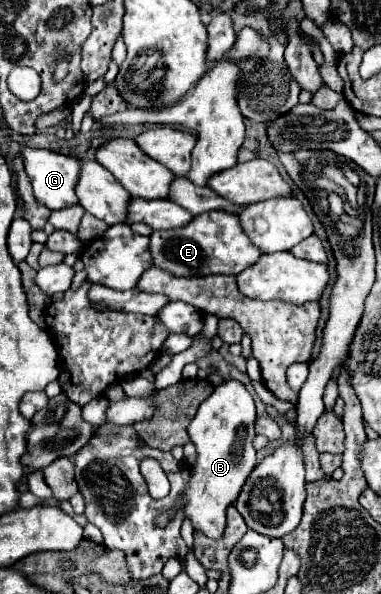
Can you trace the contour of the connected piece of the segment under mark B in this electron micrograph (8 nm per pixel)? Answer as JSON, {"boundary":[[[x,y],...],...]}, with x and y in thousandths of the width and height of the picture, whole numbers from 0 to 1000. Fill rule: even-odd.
{"boundary":[[[585,641],[564,648],[549,672],[528,678],[496,715],[496,736],[517,753],[517,776],[501,786],[501,810],[480,827],[475,847],[486,870],[543,904],[575,907],[591,891],[591,857],[617,847],[648,800],[669,786],[669,756],[659,749],[669,726],[669,678],[633,641]]]}

